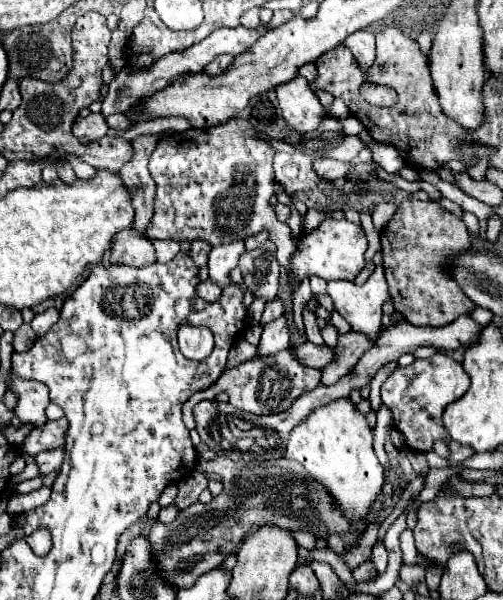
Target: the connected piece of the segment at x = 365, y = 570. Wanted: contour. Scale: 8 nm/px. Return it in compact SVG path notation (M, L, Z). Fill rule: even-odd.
M371 559L365 561L362 565L352 570L353 577L357 582L365 582L373 580L378 572Z

